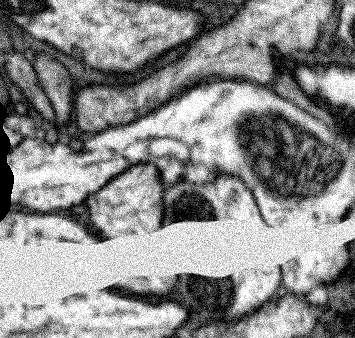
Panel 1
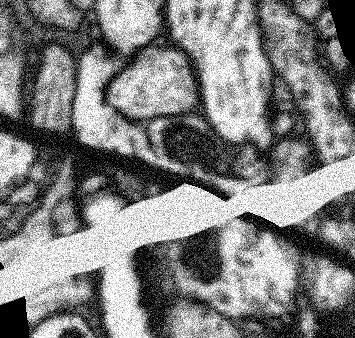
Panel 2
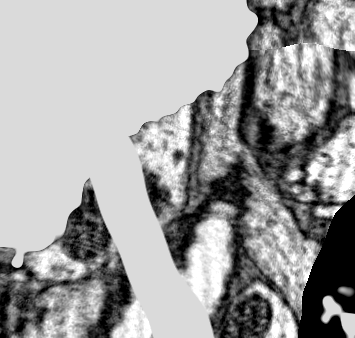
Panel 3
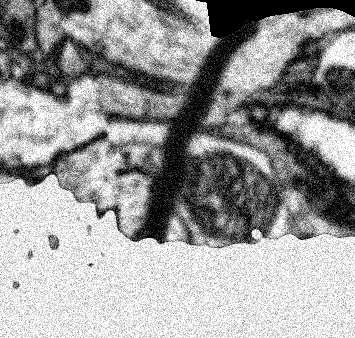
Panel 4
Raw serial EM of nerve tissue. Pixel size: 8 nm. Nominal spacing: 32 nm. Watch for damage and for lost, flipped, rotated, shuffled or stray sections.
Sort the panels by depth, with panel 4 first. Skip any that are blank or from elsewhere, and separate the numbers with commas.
4, 1, 3, 2

